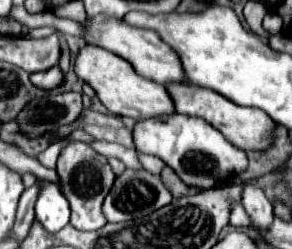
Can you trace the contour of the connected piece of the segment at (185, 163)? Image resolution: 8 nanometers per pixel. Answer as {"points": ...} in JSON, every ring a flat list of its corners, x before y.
{"points":[[170,114,170,118,146,118,146,122,136,122,132,136,138,152,162,158,184,182,200,188,214,188,248,164,240,148,230,144,214,126,194,116]]}

